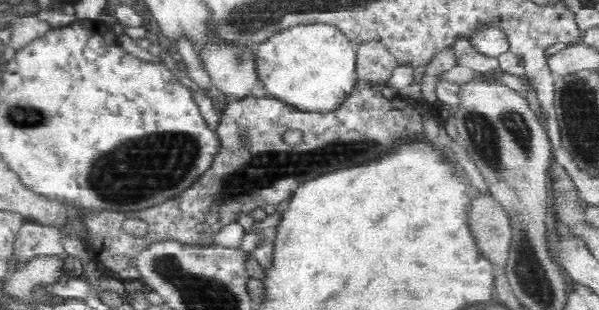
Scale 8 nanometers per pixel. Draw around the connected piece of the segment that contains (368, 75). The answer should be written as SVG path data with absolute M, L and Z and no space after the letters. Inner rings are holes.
M364 44L358 46L356 73L358 78L377 85L386 83L396 68L396 61L381 44Z

